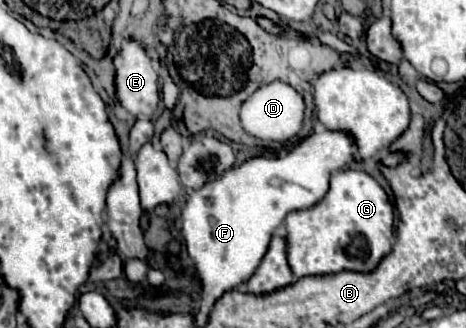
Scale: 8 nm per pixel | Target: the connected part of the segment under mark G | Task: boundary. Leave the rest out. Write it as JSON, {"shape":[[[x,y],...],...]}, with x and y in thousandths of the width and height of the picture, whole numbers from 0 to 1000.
{"shape":[[[779,518],[710,530],[702,591],[663,634],[616,652],[616,793],[637,848],[732,823],[796,829],[839,768],[848,640],[818,561]]]}

